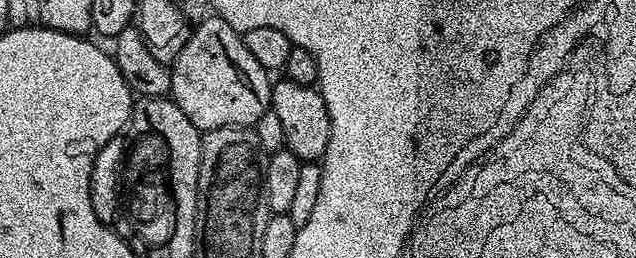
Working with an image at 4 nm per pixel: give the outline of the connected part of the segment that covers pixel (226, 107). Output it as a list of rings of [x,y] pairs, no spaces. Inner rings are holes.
[[[221,18],[200,19],[169,70],[170,98],[201,133],[222,127],[251,127],[270,108],[272,76],[245,49],[242,34]]]

